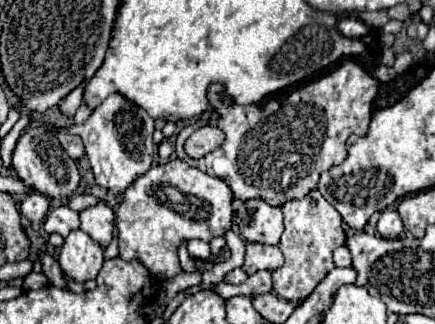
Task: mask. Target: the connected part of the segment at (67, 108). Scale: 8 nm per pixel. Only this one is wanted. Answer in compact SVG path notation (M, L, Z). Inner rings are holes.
M85 84L77 86L67 98L61 100L61 104L59 104L59 112L61 112L63 116L73 116L75 110L81 106L81 102L83 102L83 88L85 88Z

